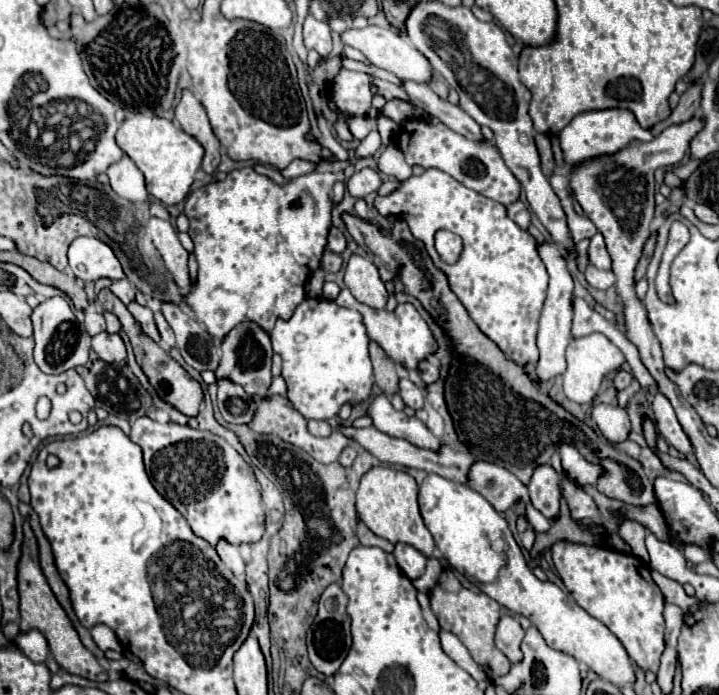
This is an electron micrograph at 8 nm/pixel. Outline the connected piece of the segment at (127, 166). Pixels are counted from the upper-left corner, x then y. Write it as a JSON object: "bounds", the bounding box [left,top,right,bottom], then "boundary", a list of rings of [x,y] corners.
{"bounds":[106,156,148,202],"boundary":[[[124,156],[116,164],[110,164],[108,170],[106,170],[106,176],[110,178],[110,186],[118,196],[122,196],[130,202],[148,200],[148,192],[146,192],[146,186],[144,186],[144,176],[128,156]]]}

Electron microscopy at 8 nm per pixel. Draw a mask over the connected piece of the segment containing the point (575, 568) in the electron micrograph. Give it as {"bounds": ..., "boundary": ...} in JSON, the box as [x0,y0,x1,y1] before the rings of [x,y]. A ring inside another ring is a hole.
{"bounds":[552,540,664,672],"boundary":[[[560,540],[552,546],[552,560],[566,590],[590,616],[598,618],[622,642],[628,656],[644,672],[658,672],[664,652],[664,596],[650,576],[646,564],[632,556],[600,544],[574,544]]]}

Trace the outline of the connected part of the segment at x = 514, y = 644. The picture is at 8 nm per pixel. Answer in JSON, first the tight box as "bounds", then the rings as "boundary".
{"bounds":[496,616,524,664],"boundary":[[[502,616],[496,628],[496,646],[500,648],[500,652],[504,652],[504,656],[514,664],[522,658],[520,652],[520,642],[524,638],[524,630],[518,622],[518,618],[514,616]]]}

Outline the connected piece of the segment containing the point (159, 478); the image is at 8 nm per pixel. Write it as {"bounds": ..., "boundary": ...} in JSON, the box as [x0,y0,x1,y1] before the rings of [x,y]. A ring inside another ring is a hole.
{"bounds":[130,416,264,546],"boundary":[[[144,416],[132,424],[130,440],[142,448],[154,488],[188,520],[196,536],[212,546],[218,538],[230,544],[260,540],[264,534],[260,484],[252,466],[224,438],[174,422],[160,424]]]}

